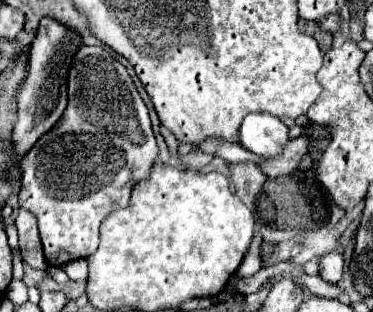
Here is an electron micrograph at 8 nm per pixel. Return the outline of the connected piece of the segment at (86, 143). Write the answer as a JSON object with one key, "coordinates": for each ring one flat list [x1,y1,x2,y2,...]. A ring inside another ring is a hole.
{"coordinates":[[86,45,80,47,80,51,78,51,76,57,74,57,74,63,72,63,72,69,70,69,70,77,68,77,68,107,66,107,66,111,64,111,62,117,58,119,58,123,34,143,32,151,28,151,28,153,22,157,22,187,20,187,20,195,18,195,18,205,20,205,22,209,30,211,30,213,36,217,46,261,48,261,48,263,54,263,56,267,64,267,64,263,68,263,68,261,90,257,90,255,98,249,98,227,100,227,102,219,104,219,108,213,116,211,116,209,128,207,132,189,134,189,140,181,146,181,146,179,148,179,152,165,156,163,156,157,158,157,158,145,156,145,156,139,154,139,154,133,152,133,152,127,150,127,148,109,146,109,142,97,138,95,138,91,136,91,136,87,134,87,134,83,132,83,128,71,126,71,126,67,124,67,122,63,118,63,118,61,116,61,108,51,104,51,102,47,86,47]]}

